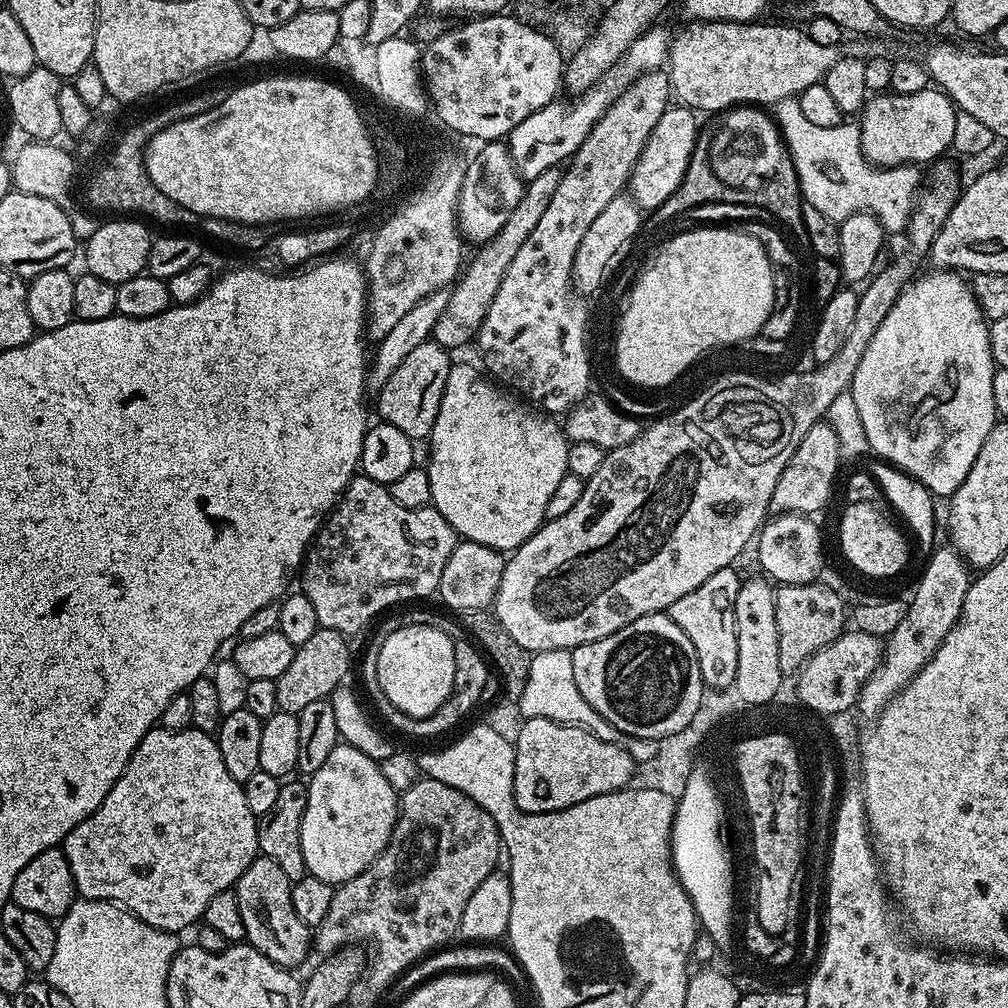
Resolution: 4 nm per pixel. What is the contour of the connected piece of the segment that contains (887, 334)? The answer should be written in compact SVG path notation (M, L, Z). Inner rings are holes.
M932 270L929 273L929 276L922 277L921 275L913 279L894 302L890 314L882 318L882 326L874 330L874 338L870 338L870 346L866 346L866 354L862 354L862 362L858 362L858 370L854 370L850 391L854 403L858 406L858 415L862 417L862 426L866 429L869 449L873 453L876 452L875 455L879 459L895 465L909 476L916 477L929 489L933 497L950 498L958 490L958 486L962 486L966 474L970 474L970 466L974 466L974 458L978 458L978 450L982 450L990 430L998 422L998 413L994 406L994 374L997 366L992 361L990 350L990 334L988 333L990 324L984 319L984 312L976 302L976 296L972 293L969 281L956 270Z

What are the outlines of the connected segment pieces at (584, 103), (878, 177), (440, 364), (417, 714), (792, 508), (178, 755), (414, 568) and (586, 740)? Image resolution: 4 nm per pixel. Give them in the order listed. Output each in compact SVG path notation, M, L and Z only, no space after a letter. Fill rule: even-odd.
M653 26L645 30L620 56L614 66L610 66L607 74L597 84L581 93L573 104L567 104L563 98L552 100L542 110L530 114L506 137L506 147L516 164L516 171L520 179L527 182L538 178L542 170L563 165L571 161L572 155L586 142L590 130L606 114L606 110L623 92L633 84L639 76L648 72L661 71L668 63L668 47L670 45L670 32L661 26ZM564 160L564 161L563 161Z
M798 99L780 100L774 105L774 119L780 130L788 151L792 153L792 161L796 167L796 177L800 179L800 195L803 203L814 206L826 218L839 222L859 212L869 212L879 220L885 233L903 233L912 217L912 207L916 205L916 193L920 191L922 172L919 167L903 164L897 168L877 168L864 157L860 149L860 125L856 122L845 122L836 128L823 128L812 125L802 115L798 107Z
M429 338L408 357L402 358L402 366L398 366L398 370L394 370L378 390L379 419L390 426L398 426L398 430L413 442L420 442L423 436L424 439L431 437L432 427L438 418L438 406L442 402L442 390L446 390L446 378L454 363L453 357L448 356L451 356L449 349Z
M429 622L401 626L398 630L394 630L394 634L390 634L386 638L378 655L376 670L378 684L382 688L382 692L386 694L394 707L414 719L424 719L428 715L434 714L450 698L450 694L454 690L454 646L456 640L453 637L448 637L442 629L435 628L434 624Z
M826 422L810 426L806 438L798 442L798 450L786 462L786 470L778 478L778 486L774 486L774 494L770 498L769 513L803 512L817 514L828 504L832 496L832 483L836 480L836 471L840 468L842 457L838 446L838 434Z
M157 726L149 730L146 738L142 738L142 742L134 750L130 762L124 767L124 772L118 778L118 782L114 782L110 794L106 794L102 806L98 806L98 810L94 810L94 814L90 814L90 818L78 822L78 826L74 826L74 830L70 830L62 847L66 854L66 862L70 862L70 874L74 878L76 891L83 899L110 900L112 903L120 905L121 908L133 912L135 916L142 918L142 922L146 922L158 930L180 934L183 933L183 928L190 927L189 929L191 929L203 917L206 906L209 904L210 898L214 898L214 894L229 891L236 885L238 878L242 878L242 874L248 869L250 862L256 860L260 850L257 823L258 817L253 814L250 805L246 803L243 783L235 780L231 776L230 770L226 770L226 762L222 762L220 748L209 733L200 732L193 727L175 732L169 728Z
M357 474L344 487L344 493L336 501L335 508L309 544L298 573L298 588L306 598L310 598L321 628L338 630L345 634L360 632L381 614L392 610L387 608L392 608L403 600L420 600L431 592L433 595L440 587L442 570L457 543L456 531L450 526L450 522L446 522L446 518L442 518L442 514L438 514L436 508L398 506L388 485L374 482L374 478L369 476Z
M527 717L514 743L514 786L512 793L521 812L557 812L571 804L586 802L598 794L617 792L633 783L638 761L622 746L602 742L584 728L559 724L550 718Z

